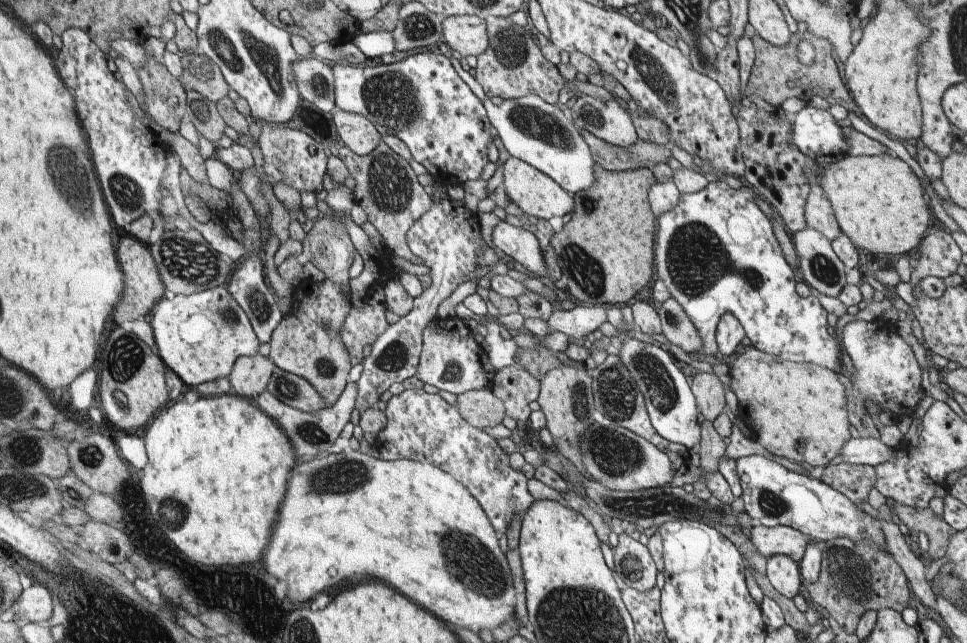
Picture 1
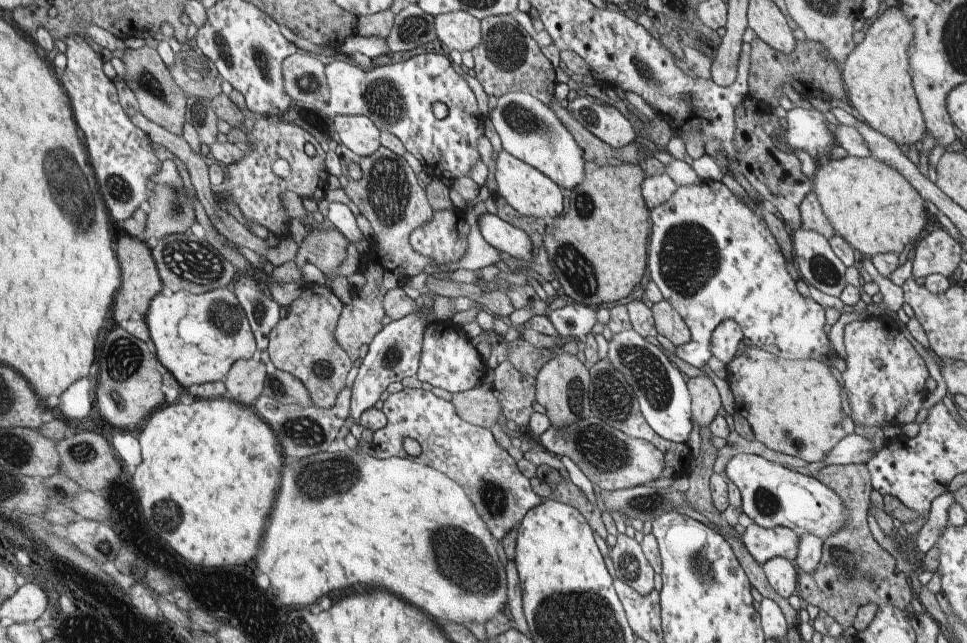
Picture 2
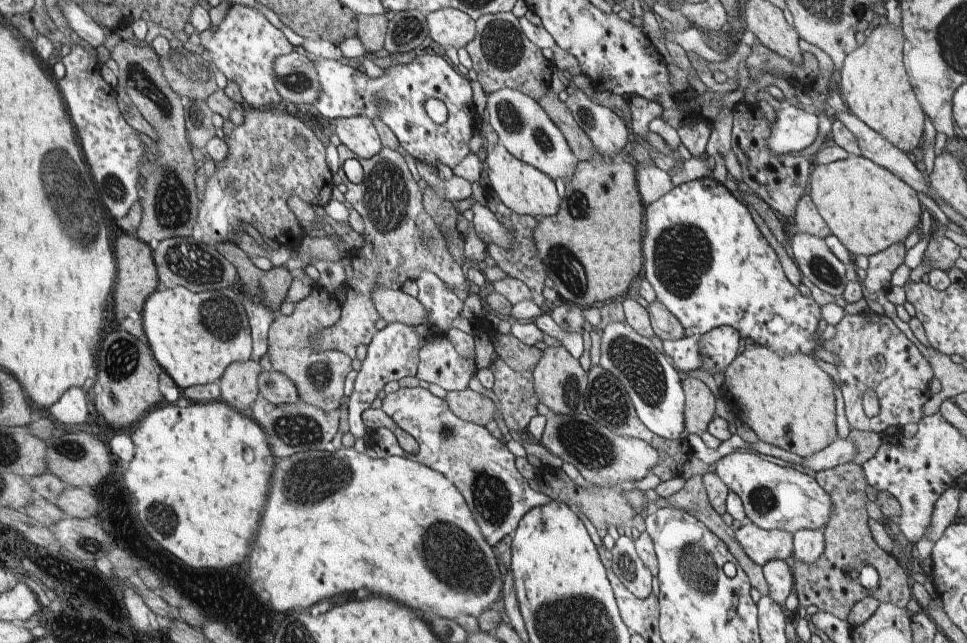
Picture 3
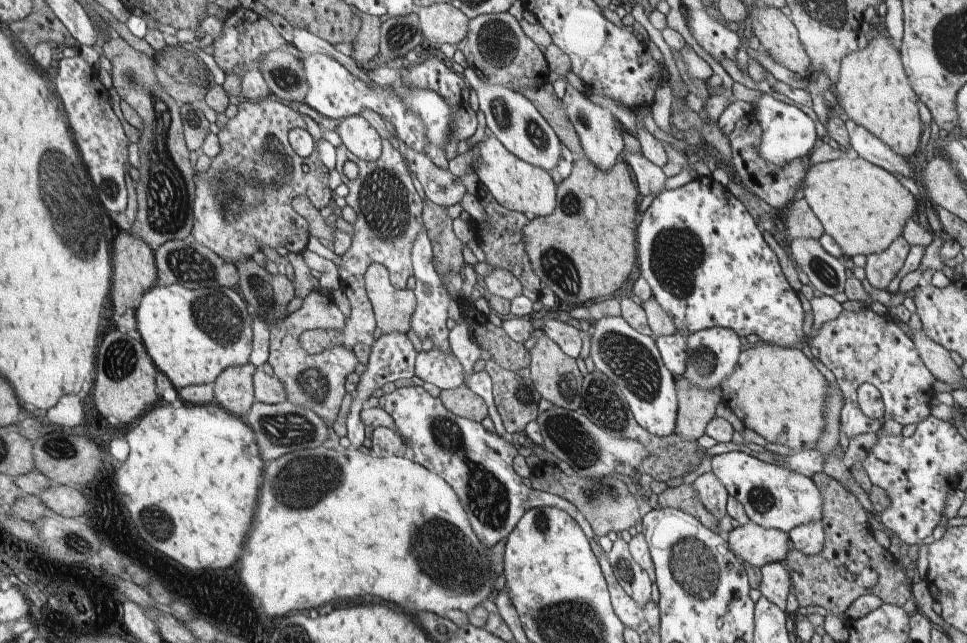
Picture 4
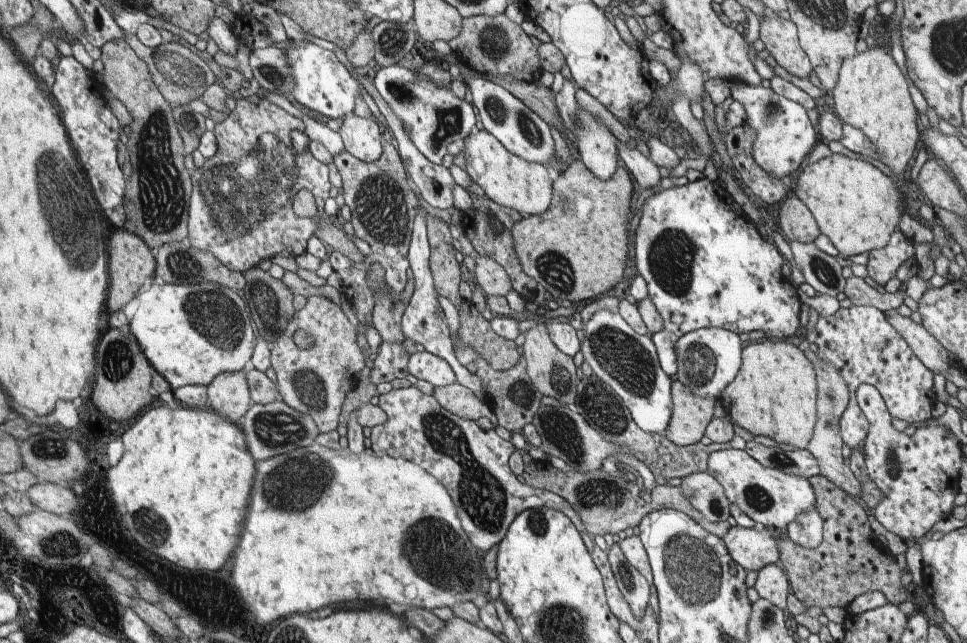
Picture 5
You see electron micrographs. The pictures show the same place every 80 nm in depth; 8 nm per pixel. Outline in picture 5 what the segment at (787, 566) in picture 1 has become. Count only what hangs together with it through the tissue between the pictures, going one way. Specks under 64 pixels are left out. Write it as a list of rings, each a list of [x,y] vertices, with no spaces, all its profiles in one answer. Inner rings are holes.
[[[778,563],[764,566],[758,571],[754,588],[762,599],[769,600],[787,613],[786,597],[792,588],[787,574]]]

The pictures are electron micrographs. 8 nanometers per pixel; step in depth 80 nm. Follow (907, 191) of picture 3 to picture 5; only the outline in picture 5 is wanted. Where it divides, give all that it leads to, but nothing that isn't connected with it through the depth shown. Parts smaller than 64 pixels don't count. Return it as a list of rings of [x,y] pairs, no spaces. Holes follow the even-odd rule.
[[[832,153],[815,163],[805,162],[795,175],[793,192],[814,215],[822,234],[825,234],[838,249],[840,258],[847,262],[850,256],[884,248],[892,233],[899,228],[903,206],[911,202],[908,195],[898,191],[899,185],[882,170],[867,161]]]

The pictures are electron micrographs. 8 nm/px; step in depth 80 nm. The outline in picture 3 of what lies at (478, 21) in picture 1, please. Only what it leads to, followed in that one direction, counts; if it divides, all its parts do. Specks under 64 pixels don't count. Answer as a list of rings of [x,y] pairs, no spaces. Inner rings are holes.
[[[440,9],[434,13],[426,14],[426,18],[430,37],[436,42],[436,44],[433,42],[434,48],[442,48],[442,50],[445,50],[454,46],[454,48],[459,49],[468,45],[469,42],[472,42],[477,34],[476,20],[469,14],[458,9]]]

